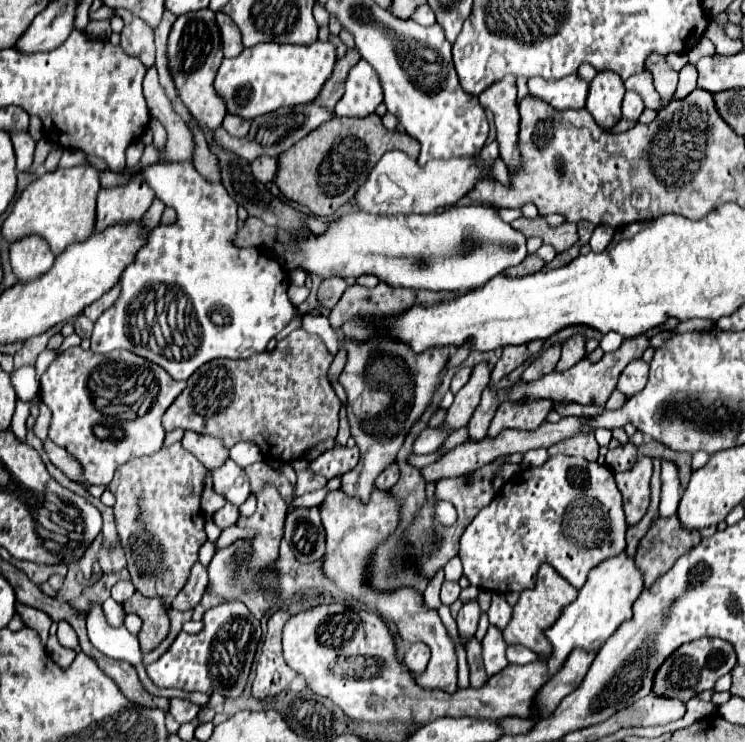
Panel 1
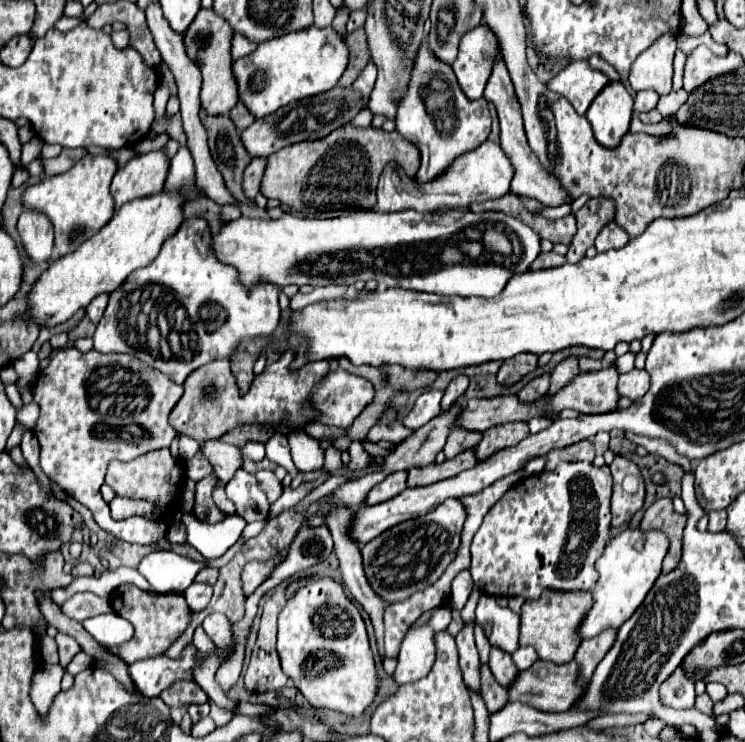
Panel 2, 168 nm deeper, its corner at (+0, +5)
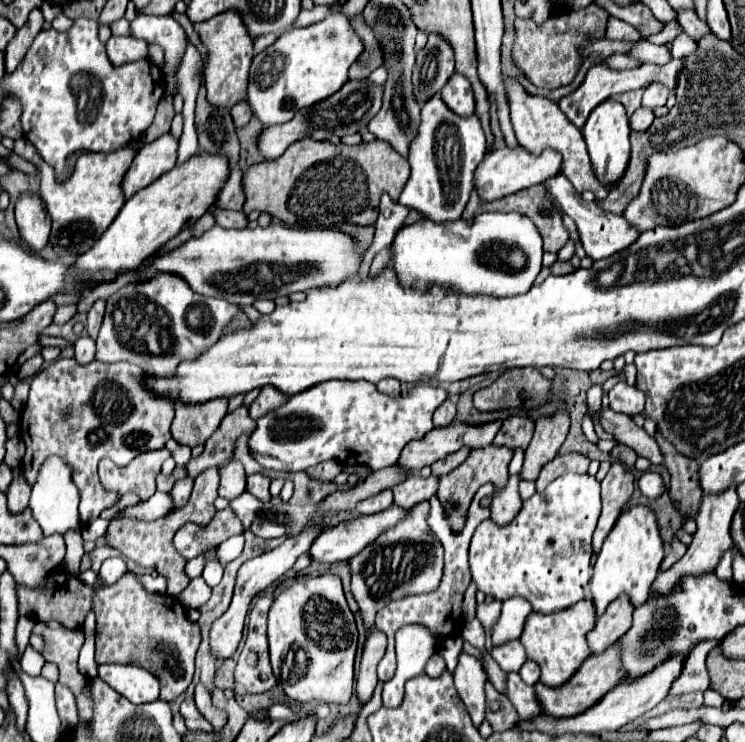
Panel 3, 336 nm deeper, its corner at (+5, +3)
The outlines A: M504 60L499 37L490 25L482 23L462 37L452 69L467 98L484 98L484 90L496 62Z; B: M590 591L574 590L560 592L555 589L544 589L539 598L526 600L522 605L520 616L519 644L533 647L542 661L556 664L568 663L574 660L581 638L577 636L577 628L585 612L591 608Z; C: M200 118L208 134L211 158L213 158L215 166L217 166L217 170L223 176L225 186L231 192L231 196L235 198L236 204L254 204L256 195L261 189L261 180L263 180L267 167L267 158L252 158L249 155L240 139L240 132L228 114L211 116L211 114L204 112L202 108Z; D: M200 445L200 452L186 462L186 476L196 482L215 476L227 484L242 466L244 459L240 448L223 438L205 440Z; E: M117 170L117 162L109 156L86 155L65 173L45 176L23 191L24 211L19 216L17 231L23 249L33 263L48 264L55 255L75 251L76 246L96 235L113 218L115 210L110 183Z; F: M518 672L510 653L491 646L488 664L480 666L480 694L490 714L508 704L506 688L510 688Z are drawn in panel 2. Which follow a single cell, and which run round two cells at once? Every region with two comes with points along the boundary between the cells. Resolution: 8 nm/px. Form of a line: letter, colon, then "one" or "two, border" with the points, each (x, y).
A: one
B: one
C: two, border (252, 158), (244, 168), (242, 191), (249, 199), (253, 200)
D: two, border (200, 451), (213, 469), (214, 475)
E: two, border (24, 210), (29, 208), (41, 211), (47, 217), (52, 225), (55, 254)
F: two, border (488, 663), (494, 678), (505, 688)

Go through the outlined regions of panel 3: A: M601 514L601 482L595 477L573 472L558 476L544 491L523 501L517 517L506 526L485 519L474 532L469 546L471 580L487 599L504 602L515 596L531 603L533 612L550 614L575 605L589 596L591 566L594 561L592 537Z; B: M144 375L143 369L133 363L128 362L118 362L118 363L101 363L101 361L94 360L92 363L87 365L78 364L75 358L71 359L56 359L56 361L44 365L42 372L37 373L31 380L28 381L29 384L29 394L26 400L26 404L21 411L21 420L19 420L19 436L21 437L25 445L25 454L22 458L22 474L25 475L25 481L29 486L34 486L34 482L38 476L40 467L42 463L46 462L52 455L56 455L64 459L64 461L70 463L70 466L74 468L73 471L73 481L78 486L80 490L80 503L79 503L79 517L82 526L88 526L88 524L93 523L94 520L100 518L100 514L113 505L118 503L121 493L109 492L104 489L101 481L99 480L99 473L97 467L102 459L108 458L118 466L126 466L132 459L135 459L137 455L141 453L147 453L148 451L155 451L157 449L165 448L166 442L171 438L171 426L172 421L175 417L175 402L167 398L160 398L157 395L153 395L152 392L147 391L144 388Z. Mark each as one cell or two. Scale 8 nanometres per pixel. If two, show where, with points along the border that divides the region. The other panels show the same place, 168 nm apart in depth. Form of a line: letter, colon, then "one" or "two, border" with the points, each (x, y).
A: one
B: one

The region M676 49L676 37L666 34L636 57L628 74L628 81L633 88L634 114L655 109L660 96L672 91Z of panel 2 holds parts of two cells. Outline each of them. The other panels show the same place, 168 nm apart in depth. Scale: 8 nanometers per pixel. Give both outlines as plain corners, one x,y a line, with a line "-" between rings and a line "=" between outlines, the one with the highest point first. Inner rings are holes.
666,34
636,57
628,74
633,93
652,89
659,96
664,96
672,91
676,49
676,37
=
652,89
633,93
633,112
639,114
655,109
660,96

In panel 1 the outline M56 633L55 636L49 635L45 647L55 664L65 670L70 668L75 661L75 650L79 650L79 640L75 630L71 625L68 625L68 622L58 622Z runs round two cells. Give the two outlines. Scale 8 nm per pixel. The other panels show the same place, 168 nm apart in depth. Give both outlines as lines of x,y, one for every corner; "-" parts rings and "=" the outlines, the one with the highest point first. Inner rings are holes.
58,622
57,641
63,646
70,650
79,650
79,640
76,637
75,630
72,629
68,622
=
49,635
45,647
49,656
51,656
52,660
55,661
55,664
62,670
70,668
73,661
75,661
75,650
63,648
63,646
59,644
59,641
57,641
57,635

